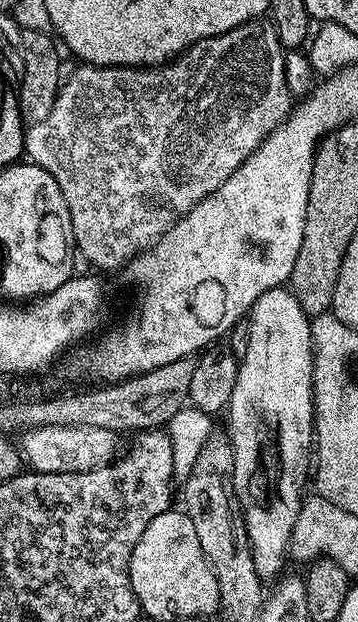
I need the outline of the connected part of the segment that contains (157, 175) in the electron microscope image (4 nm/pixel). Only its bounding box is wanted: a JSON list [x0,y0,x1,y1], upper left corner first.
[24,18,292,269]

